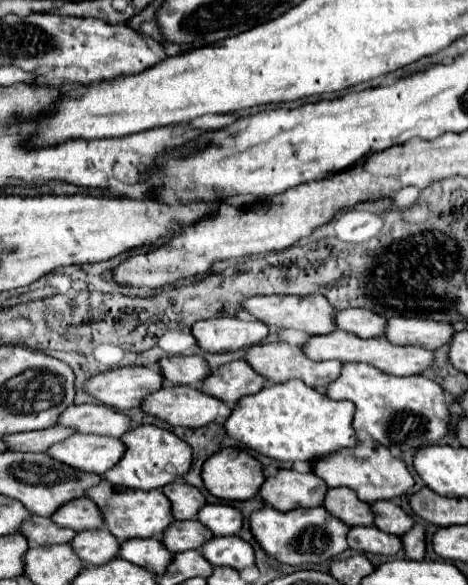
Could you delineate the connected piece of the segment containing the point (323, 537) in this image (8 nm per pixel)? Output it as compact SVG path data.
M264 505L264 509L258 509L250 515L250 529L260 543L260 547L280 563L288 565L302 565L302 563L324 563L328 559L338 557L348 549L346 545L346 533L350 531L350 525L344 521L338 521L338 517L326 513L324 507L316 509L294 509L294 511L276 511L274 507Z

